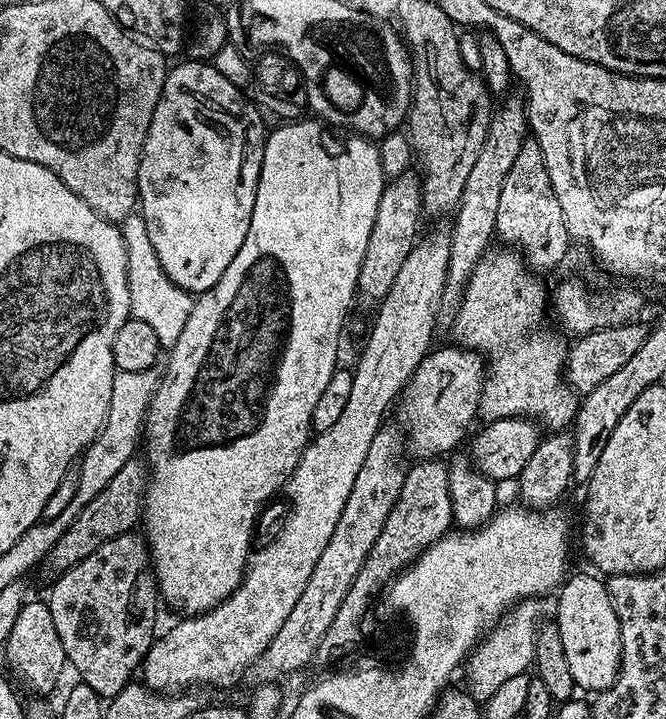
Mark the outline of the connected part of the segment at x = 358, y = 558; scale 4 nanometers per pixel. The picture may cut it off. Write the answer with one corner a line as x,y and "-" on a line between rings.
381,427
374,434
366,462
362,462
362,470
358,470
358,479
354,481
354,490
350,490
350,498
346,498
342,518
338,518
334,535
330,537
326,550
322,550
318,557
314,574
310,574
310,582
306,582
306,590
302,590
294,610
290,610
290,618
282,622
282,630
274,634
267,650
244,672
243,679
249,680
249,685
283,681
283,676
316,660
318,646
322,638
326,638
326,630
330,630
334,614
338,614
338,606
342,606
342,598
346,598
346,590
350,590
350,582
354,582
374,542
378,542
378,534
382,534
382,526
386,526
386,518
390,510
394,510
394,502
398,502
398,494
402,490
406,473
404,456
400,453
402,436
399,431
396,433
388,427

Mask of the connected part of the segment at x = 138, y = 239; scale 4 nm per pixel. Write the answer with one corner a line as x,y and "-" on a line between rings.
133,214
119,221
118,224
126,252
125,276
129,286
131,319
146,322
154,334
158,334
161,349
171,350
178,342
182,330
186,330
186,318
194,303
193,293
182,290
162,270
158,254
150,243
150,234
146,234
146,222
139,214

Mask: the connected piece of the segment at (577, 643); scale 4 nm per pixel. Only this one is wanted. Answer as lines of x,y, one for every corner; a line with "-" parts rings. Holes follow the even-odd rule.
569,575
558,589
554,627
566,650
566,663
574,674
577,689
599,694
610,688
620,672
620,619
614,614
607,583
599,575
-
600,579
600,580
599,580
-
560,596
560,597
559,597

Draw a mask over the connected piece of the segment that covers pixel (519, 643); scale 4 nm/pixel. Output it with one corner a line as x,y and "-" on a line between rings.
521,602
505,612
491,631
472,649
466,661
468,673
465,674
464,680
468,683
466,685
468,695
473,696
477,702
490,699
508,679
523,676
533,667
538,631
534,605
532,602

